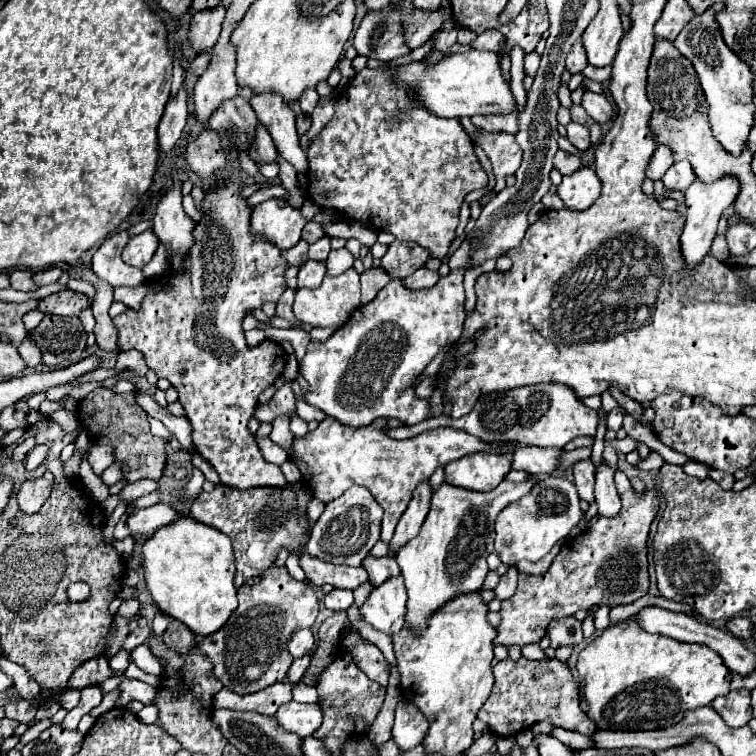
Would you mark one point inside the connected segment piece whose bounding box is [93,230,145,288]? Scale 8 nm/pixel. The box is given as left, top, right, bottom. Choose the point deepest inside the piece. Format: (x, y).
(107, 264)

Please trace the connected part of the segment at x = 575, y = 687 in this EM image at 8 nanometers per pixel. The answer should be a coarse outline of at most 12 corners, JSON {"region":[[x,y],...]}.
{"region":[[507,658],[477,714],[515,736],[545,718],[587,736],[567,662]]}

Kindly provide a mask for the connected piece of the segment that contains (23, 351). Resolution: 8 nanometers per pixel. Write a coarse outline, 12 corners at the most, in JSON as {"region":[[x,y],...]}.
{"region":[[23,340],[19,350],[29,368],[41,362],[39,348],[29,340]]}

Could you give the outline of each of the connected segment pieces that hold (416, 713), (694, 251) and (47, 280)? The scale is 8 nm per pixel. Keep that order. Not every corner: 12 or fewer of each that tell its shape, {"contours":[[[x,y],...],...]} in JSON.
{"contours":[[[409,702],[397,704],[391,736],[401,752],[421,744],[429,724]],[[695,180],[685,190],[681,254],[697,268],[717,222],[737,196],[737,180]],[[47,268],[33,274],[37,286],[57,282],[61,268]]]}

